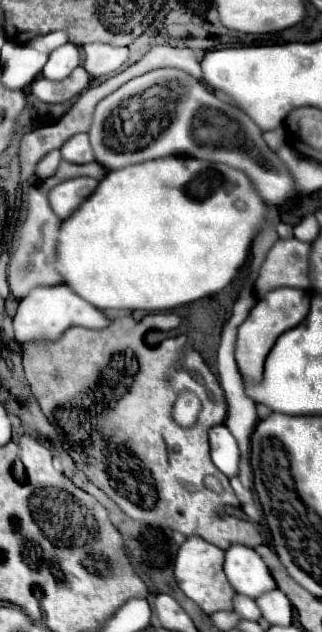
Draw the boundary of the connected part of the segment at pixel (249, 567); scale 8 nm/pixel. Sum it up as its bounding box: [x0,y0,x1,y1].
[225,545,277,599]

